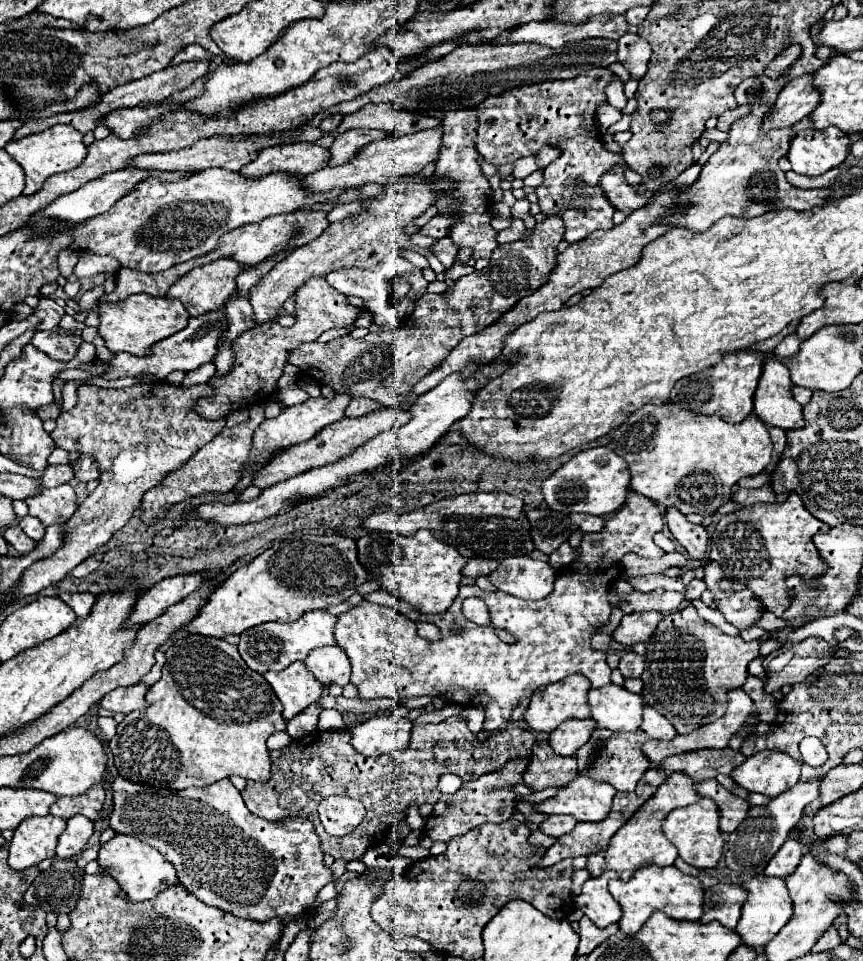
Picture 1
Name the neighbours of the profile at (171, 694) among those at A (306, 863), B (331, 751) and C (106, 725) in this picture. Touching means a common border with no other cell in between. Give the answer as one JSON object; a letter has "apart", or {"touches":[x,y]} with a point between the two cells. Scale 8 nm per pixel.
{"A":{"touches":[167,787]},"B":{"touches":[270,771]},"C":{"touches":[114,734]}}

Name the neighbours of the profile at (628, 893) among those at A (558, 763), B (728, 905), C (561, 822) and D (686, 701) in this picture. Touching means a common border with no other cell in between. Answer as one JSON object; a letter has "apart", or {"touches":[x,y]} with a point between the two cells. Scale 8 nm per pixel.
{"A":"apart","B":{"touches":[702,905]},"C":"apart","D":"apart"}

